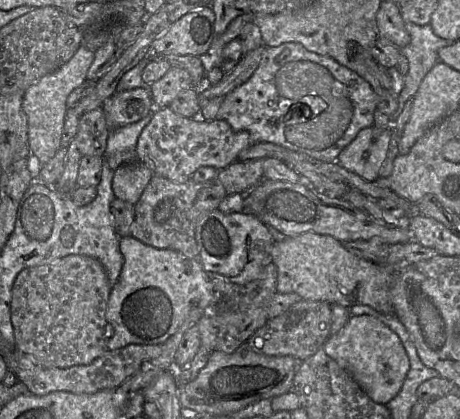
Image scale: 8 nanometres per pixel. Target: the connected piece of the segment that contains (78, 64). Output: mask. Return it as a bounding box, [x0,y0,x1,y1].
[23,45,95,170]

